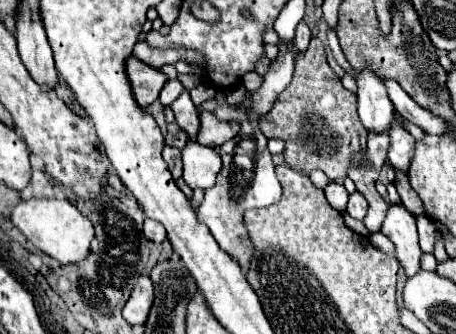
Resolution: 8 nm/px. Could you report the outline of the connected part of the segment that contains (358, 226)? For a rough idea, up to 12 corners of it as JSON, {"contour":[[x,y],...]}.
{"contour":[[347,212],[343,214],[345,224],[357,234],[369,236],[362,221],[355,220]]}

